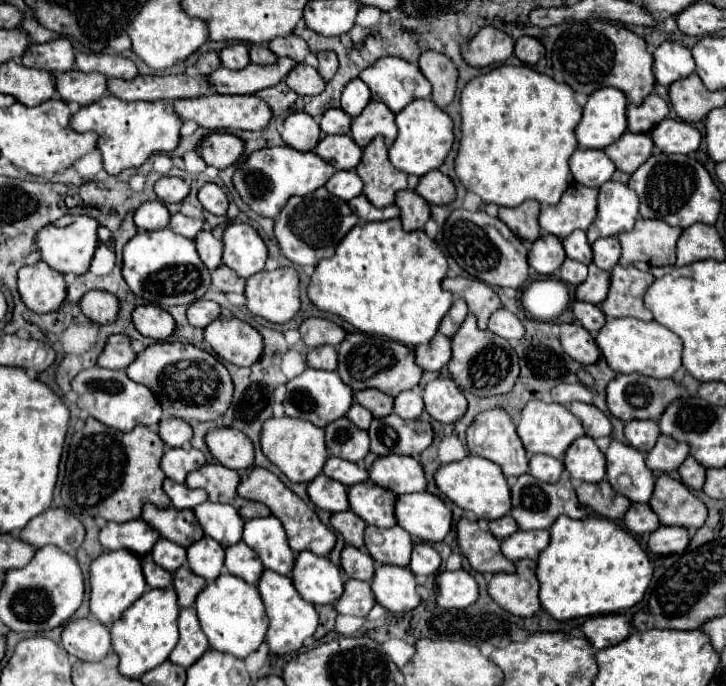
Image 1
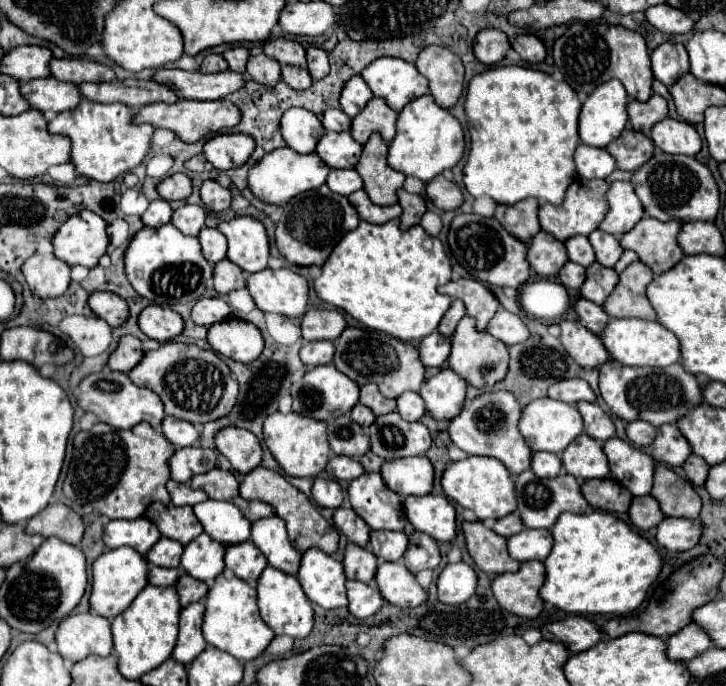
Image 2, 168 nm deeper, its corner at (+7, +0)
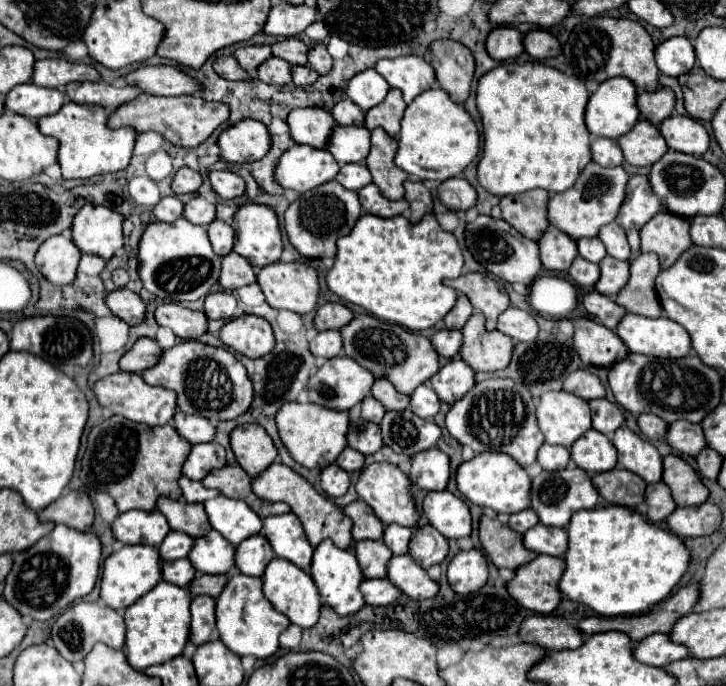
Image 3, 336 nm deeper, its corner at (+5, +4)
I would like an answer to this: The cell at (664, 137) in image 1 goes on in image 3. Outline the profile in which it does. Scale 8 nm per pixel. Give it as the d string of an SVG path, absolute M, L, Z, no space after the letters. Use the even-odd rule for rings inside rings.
M672 115L660 123L660 131L670 149L702 157L710 147L710 137L698 119Z

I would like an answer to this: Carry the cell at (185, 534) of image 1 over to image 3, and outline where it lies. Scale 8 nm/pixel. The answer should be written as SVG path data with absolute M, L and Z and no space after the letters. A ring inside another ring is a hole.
M160 497L158 511L168 519L170 529L188 533L194 539L204 537L212 529L202 503L186 503L184 499L174 501L168 497Z

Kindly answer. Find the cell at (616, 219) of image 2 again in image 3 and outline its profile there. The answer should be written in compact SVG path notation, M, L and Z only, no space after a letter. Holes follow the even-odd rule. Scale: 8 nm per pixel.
M634 175L628 181L628 193L616 217L616 223L622 225L628 233L628 242L632 245L630 261L640 253L640 229L658 213L662 211L662 201L652 191L648 177Z

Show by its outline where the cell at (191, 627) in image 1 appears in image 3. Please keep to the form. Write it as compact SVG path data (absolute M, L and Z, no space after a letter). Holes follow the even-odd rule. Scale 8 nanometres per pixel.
M198 595L192 599L192 627L190 641L194 645L202 645L214 637L216 631L216 601L208 595Z

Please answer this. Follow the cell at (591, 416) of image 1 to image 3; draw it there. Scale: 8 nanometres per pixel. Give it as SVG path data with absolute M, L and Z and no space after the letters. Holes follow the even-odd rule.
M592 399L590 409L592 409L592 427L608 437L624 423L622 411L608 399Z

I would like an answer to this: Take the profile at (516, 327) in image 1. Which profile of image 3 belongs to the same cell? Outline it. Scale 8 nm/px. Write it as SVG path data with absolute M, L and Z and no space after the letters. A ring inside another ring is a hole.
M508 307L498 317L498 329L508 335L514 343L520 341L532 341L538 335L538 323L532 313L522 311L518 307Z

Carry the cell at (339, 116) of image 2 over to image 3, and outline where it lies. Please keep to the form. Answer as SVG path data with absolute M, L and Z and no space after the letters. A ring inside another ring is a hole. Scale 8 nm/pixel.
M350 99L336 103L332 115L338 125L364 125L364 111Z

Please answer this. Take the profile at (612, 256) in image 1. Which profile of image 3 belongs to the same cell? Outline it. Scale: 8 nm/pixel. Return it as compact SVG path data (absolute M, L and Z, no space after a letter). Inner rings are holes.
M608 223L606 227L602 227L598 237L606 245L608 255L612 255L620 261L628 261L630 245L628 245L628 239L626 239L626 231L618 223Z

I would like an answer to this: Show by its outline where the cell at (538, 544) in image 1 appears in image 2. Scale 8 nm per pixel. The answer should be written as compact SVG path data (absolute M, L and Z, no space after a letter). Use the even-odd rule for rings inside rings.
M522 529L508 539L508 553L516 561L538 559L544 561L552 549L552 535L548 529Z

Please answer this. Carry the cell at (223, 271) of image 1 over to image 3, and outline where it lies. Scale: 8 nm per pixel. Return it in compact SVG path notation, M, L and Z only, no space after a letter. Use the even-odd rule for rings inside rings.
M230 253L228 257L222 259L222 273L220 273L220 285L226 291L236 291L244 285L250 285L256 281L254 275L254 267L248 263L248 259L244 259L238 253Z

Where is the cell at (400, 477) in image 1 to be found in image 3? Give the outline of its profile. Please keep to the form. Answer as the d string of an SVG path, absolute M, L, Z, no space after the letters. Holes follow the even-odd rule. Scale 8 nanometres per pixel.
M438 447L422 451L412 457L410 479L416 487L426 491L442 491L450 481L450 459Z

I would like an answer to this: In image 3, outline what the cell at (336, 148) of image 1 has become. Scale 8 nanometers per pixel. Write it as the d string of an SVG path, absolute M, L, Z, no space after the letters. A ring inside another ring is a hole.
M336 125L328 143L328 151L340 165L360 163L370 151L370 131L366 127Z

